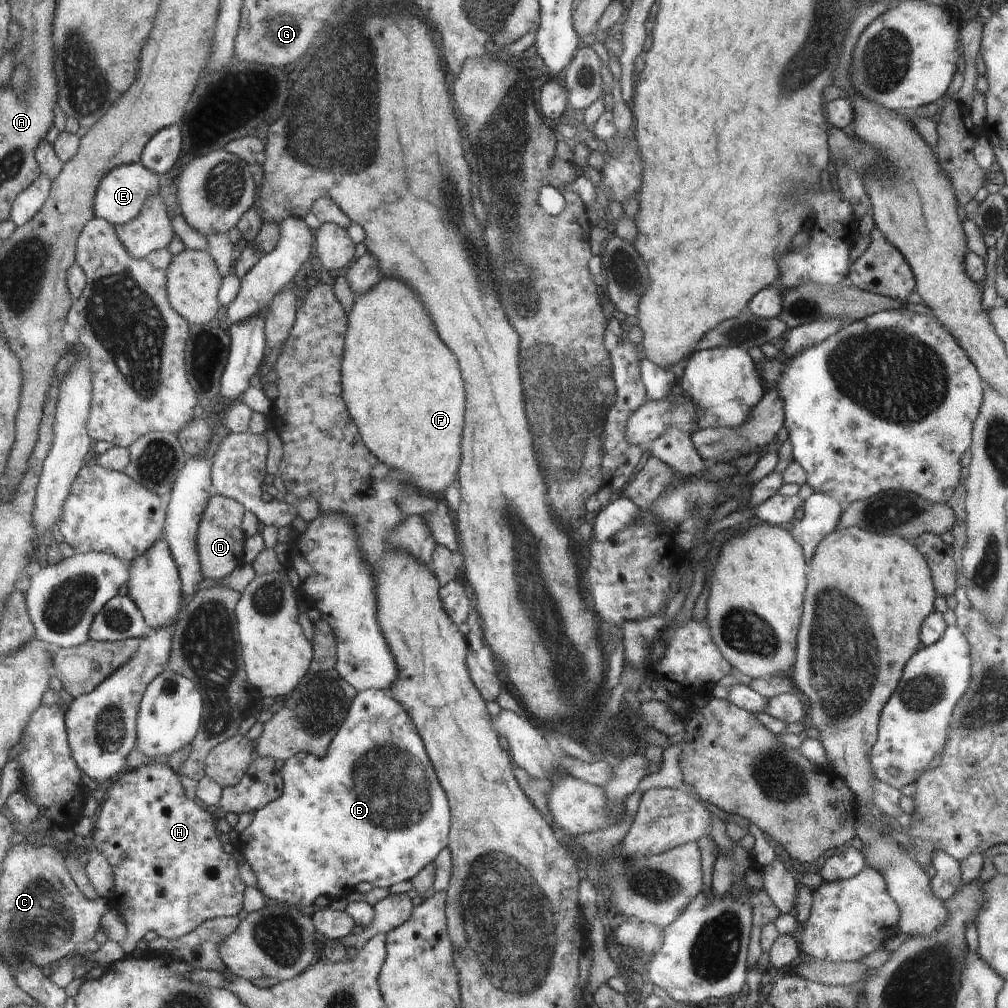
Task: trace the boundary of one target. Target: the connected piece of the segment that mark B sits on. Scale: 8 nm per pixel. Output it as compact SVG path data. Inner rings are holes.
M369 689L357 692L348 716L342 719L341 726L332 738L326 753L320 757L308 752L294 754L289 761L286 761L282 768L282 778L285 779L285 793L277 801L270 802L269 805L254 812L254 820L240 834L234 835L236 850L244 856L245 862L251 867L256 876L256 888L266 896L268 903L284 904L284 906L312 906L318 896L326 896L328 901L341 899L342 894L348 892L348 888L358 886L360 882L369 882L375 887L389 888L394 884L410 881L417 877L419 873L430 862L436 860L436 856L446 848L448 844L448 828L450 828L450 810L448 810L448 800L438 784L438 778L434 774L434 768L426 756L424 744L410 720L410 716L404 712L404 708L394 700L392 696L382 690Z

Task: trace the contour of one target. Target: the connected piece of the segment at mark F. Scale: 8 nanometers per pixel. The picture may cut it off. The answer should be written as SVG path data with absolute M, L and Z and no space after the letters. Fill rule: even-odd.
M381 278L381 282L376 284L372 290L368 290L368 294L364 292L362 296L357 296L357 300L348 315L348 332L345 336L345 354L344 361L341 366L341 384L344 386L344 398L346 407L350 406L350 416L354 418L354 422L358 422L358 430L362 430L362 440L366 442L366 446L370 446L370 450L374 455L378 454L378 458L382 458L382 462L392 464L396 470L406 472L410 478L404 480L416 484L422 490L428 490L432 494L436 492L444 492L448 484L454 482L456 472L458 472L458 464L462 462L462 434L464 434L464 420L466 420L466 386L464 380L460 376L460 368L458 368L458 360L454 356L454 352L450 352L450 348L438 338L432 318L428 316L424 302L420 300L420 296L402 280L398 278Z

